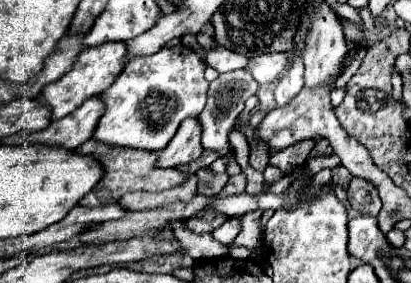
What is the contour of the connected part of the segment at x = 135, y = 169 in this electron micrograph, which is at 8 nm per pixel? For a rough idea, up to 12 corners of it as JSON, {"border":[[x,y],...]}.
{"border":[[96,139],[92,153],[106,169],[80,201],[114,203],[126,191],[164,191],[192,173],[158,167],[160,153]]}

